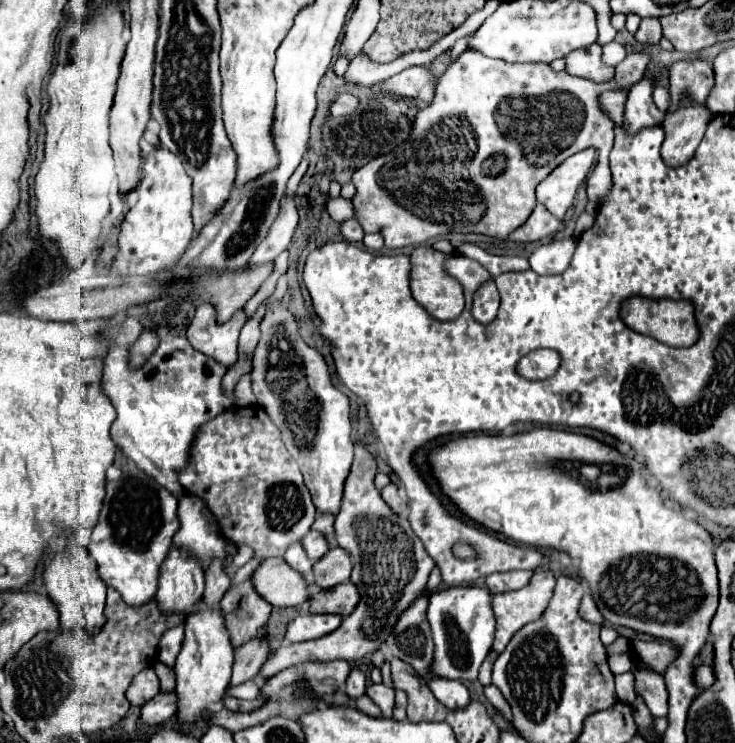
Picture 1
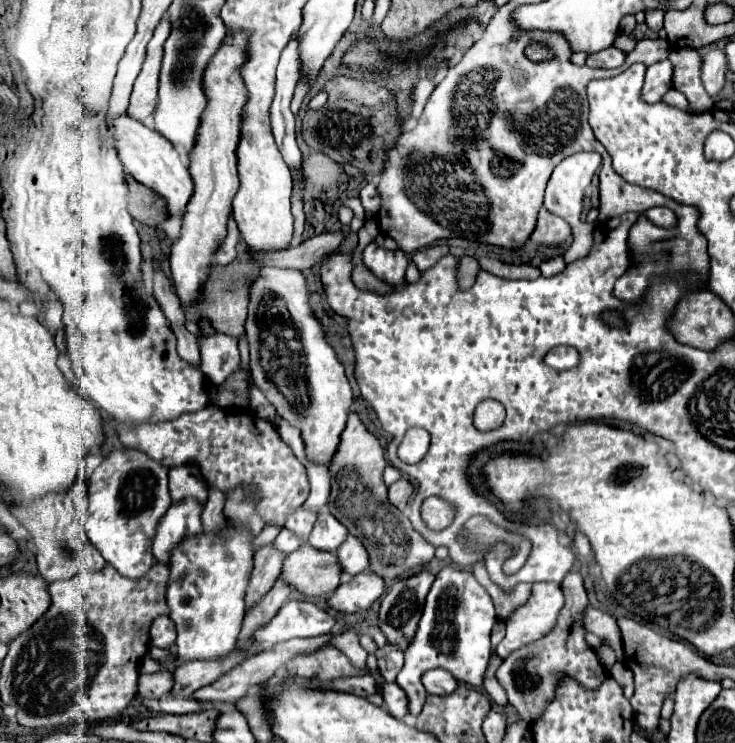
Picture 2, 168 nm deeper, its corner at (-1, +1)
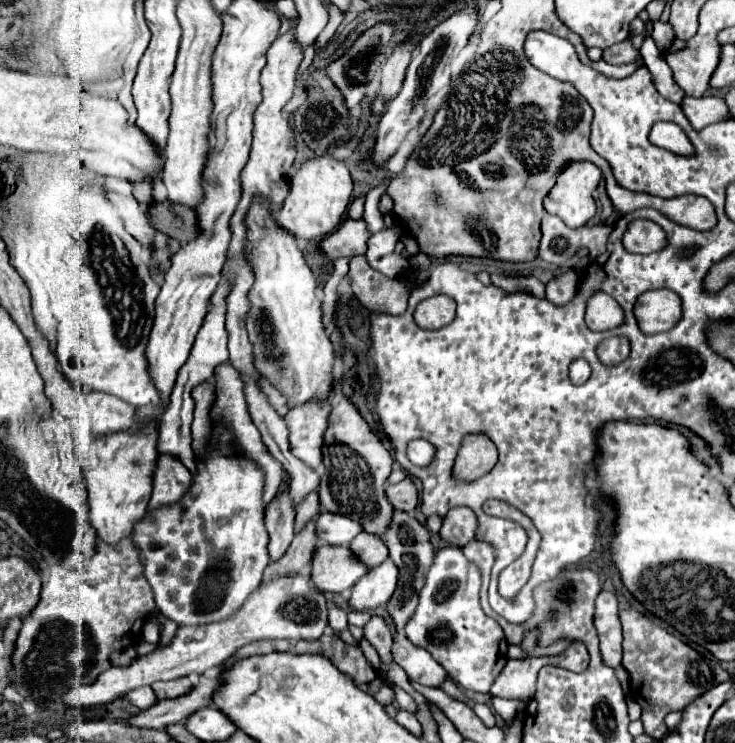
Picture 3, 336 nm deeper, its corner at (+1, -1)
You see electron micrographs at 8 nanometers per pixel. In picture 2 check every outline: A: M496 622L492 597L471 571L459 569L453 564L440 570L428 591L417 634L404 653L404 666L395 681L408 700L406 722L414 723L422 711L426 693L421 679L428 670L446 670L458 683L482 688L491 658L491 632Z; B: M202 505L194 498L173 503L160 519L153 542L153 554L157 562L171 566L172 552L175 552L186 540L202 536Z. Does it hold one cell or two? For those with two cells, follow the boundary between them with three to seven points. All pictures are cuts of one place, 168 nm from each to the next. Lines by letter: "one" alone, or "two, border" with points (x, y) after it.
A: one
B: one

